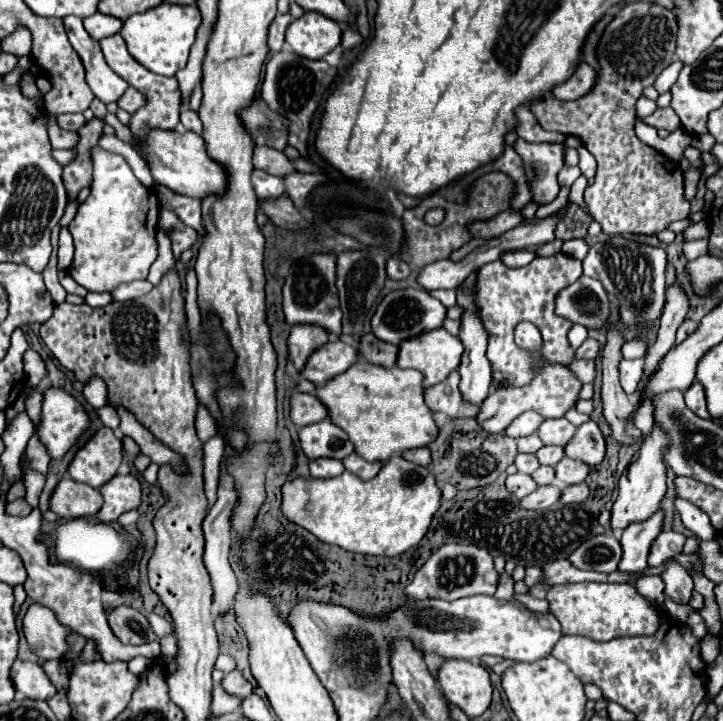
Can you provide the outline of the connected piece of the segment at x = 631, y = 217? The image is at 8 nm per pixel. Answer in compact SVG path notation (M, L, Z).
M632 2L626 4L616 18L606 26L602 40L598 44L598 62L600 74L592 94L586 94L574 102L562 102L554 96L546 94L542 100L532 104L532 114L538 124L548 132L560 132L564 136L578 136L588 138L588 150L598 162L598 172L594 184L586 188L584 200L590 208L592 218L602 226L604 234L618 236L618 234L658 234L670 226L674 220L688 218L690 202L684 198L684 176L678 164L668 160L664 154L656 152L648 144L640 142L632 130L636 118L636 100L642 96L646 86L652 86L658 74L672 64L676 52L676 34L678 34L678 20L674 10L668 10L658 4L650 2Z

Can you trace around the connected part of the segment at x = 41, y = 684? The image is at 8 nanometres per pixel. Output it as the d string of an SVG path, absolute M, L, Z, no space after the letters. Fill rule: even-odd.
M16 660L10 670L12 670L10 680L14 684L14 690L18 694L22 694L24 698L48 700L50 696L56 694L56 688L48 680L48 676L44 674L44 670L42 670L40 664Z

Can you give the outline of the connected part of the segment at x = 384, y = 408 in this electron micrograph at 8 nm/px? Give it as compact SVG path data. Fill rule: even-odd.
M360 358L344 374L316 388L316 396L326 404L330 420L340 426L368 462L388 462L392 454L428 446L438 436L434 414L424 402L424 374L404 368L382 368Z

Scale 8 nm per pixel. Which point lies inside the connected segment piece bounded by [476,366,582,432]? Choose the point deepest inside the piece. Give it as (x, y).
(554, 391)

